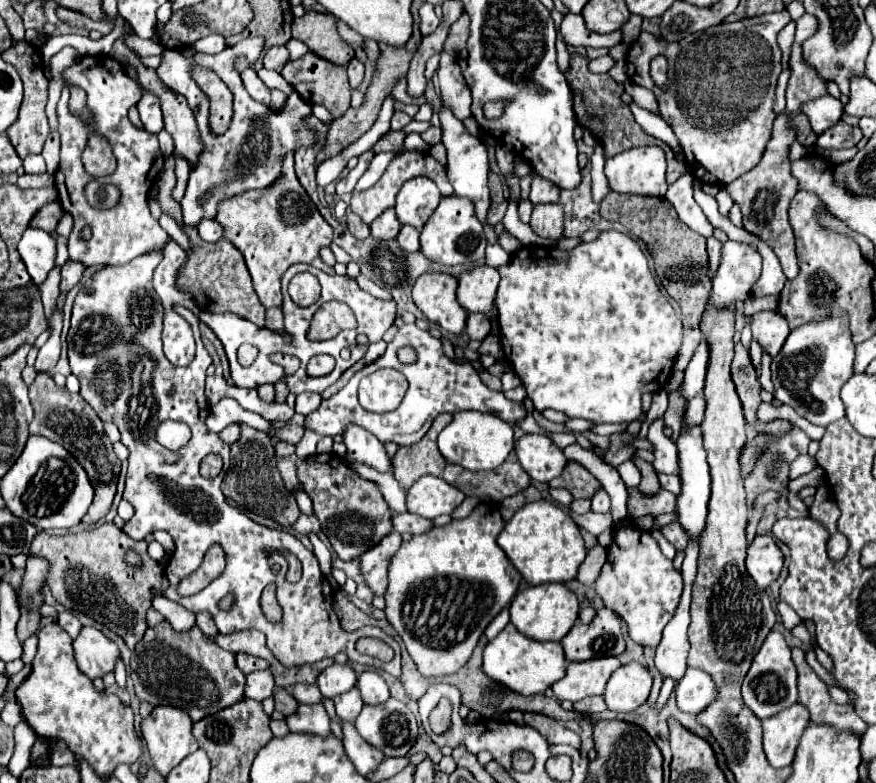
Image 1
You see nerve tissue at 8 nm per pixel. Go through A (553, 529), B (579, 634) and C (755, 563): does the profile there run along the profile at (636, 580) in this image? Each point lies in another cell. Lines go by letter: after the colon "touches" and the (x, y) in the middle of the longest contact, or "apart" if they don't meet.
A: apart
B: touches (615, 611)
C: apart

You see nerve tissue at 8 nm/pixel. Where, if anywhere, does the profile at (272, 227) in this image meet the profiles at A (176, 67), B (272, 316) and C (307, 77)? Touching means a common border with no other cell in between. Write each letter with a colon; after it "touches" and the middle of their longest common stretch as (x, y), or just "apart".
A: touches (252, 188)
B: touches (274, 306)
C: apart

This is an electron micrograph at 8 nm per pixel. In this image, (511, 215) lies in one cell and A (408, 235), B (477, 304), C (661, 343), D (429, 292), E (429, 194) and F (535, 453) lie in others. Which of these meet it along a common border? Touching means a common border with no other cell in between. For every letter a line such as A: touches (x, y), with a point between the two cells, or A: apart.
A: apart
B: apart
C: touches (539, 245)
D: apart
E: apart
F: apart

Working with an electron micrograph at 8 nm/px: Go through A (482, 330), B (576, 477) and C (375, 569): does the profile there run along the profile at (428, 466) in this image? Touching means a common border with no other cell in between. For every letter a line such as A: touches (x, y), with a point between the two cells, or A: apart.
A: apart
B: apart
C: apart

